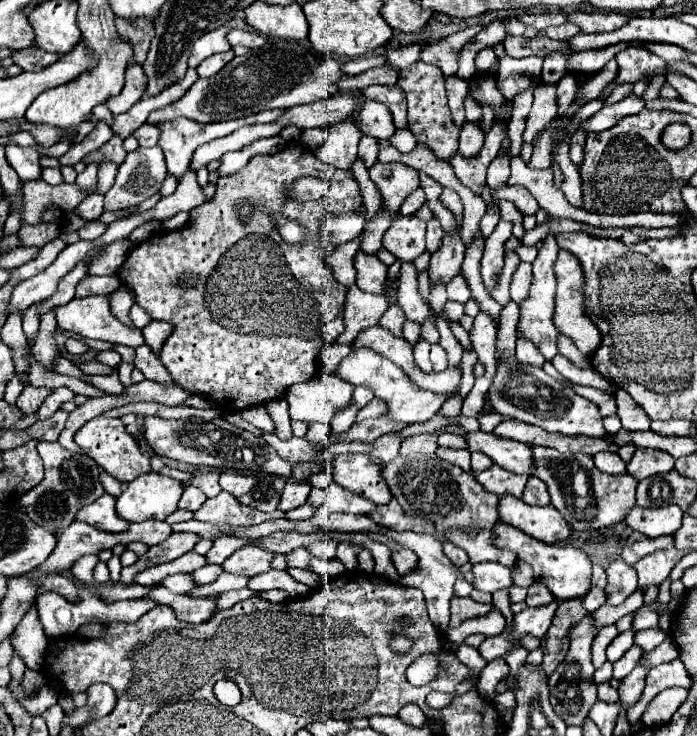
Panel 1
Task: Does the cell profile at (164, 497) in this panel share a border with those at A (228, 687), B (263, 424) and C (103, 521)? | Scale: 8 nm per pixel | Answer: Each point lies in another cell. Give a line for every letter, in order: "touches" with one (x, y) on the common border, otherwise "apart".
A: apart
B: apart
C: touches (118, 514)

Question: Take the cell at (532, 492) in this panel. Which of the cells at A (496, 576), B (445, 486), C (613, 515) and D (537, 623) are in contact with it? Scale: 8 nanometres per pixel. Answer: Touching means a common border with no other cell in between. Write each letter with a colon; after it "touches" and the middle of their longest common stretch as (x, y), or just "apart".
A: apart
B: apart
C: touches (546, 485)
D: apart

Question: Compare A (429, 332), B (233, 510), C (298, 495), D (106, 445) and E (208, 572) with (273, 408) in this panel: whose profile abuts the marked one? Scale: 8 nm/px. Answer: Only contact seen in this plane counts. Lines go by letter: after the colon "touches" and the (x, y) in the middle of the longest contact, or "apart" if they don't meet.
A: apart
B: apart
C: apart
D: apart
E: apart

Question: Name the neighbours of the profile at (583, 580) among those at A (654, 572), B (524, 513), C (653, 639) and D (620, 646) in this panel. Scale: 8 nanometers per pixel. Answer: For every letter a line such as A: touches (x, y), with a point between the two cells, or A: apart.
A: apart
B: touches (531, 535)
C: apart
D: apart

